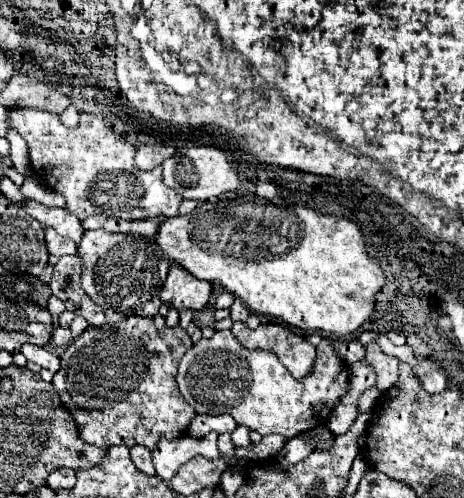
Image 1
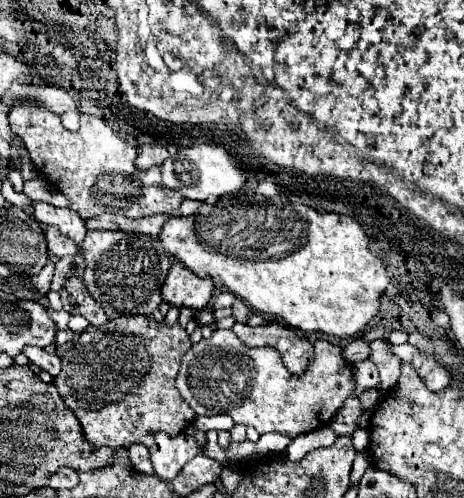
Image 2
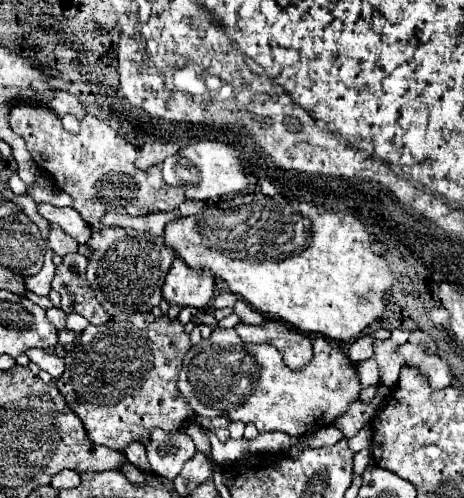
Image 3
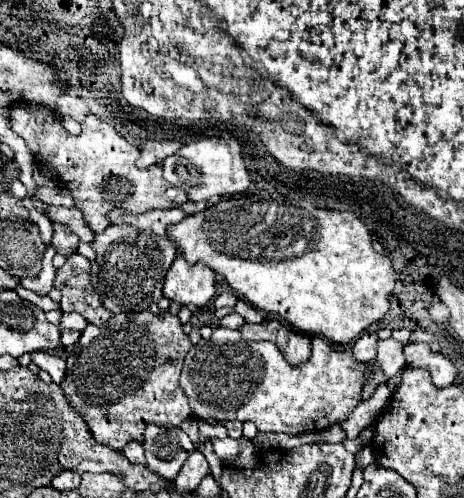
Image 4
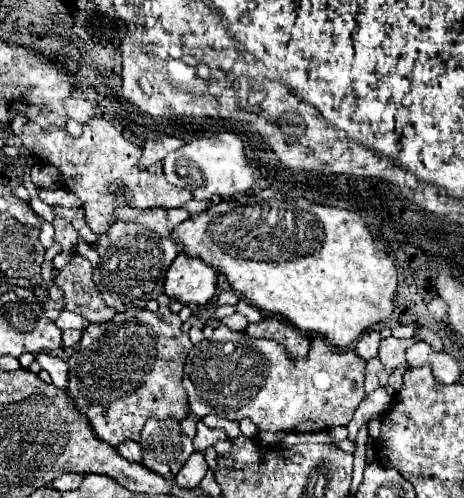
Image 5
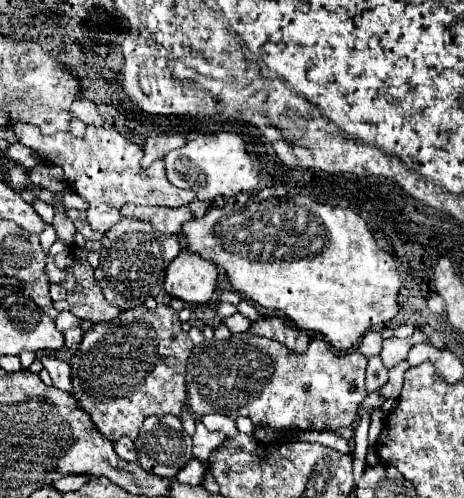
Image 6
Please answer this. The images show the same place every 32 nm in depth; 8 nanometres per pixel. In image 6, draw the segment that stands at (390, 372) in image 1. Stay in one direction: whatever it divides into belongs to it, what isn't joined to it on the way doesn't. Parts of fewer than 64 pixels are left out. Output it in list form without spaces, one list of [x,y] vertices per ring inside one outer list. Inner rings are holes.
[[[416,328],[414,334],[410,338],[406,338],[406,340],[398,340],[398,338],[384,340],[384,348],[380,352],[380,358],[384,360],[384,366],[386,368],[392,368],[396,362],[406,360],[410,348],[416,346],[416,344],[420,344],[420,342],[428,342],[426,334],[420,328]]]

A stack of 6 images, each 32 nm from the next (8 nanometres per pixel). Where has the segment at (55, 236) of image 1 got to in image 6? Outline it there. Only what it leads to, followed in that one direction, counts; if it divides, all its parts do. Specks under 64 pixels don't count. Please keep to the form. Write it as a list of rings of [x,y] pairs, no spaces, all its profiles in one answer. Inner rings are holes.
[[[56,210],[52,226],[56,228],[58,238],[60,238],[60,240],[66,240],[66,242],[70,244],[68,250],[72,250],[72,246],[74,246],[74,234],[76,234],[76,228],[74,228],[72,220],[68,220],[68,216],[66,216],[62,210]]]

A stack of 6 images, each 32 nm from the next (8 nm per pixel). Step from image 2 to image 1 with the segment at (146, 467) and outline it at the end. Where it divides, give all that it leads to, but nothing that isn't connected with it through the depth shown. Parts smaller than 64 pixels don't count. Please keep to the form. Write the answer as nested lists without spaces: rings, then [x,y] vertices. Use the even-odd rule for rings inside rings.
[[[132,446],[130,448],[130,458],[134,462],[134,466],[148,474],[148,476],[154,476],[154,468],[152,468],[152,456],[150,456],[150,450],[146,446]]]

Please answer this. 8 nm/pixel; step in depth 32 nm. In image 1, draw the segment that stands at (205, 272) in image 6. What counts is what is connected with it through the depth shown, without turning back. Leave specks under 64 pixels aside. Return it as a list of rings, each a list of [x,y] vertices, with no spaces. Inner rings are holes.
[[[172,264],[160,290],[160,300],[176,310],[202,310],[212,294],[212,282],[198,280],[182,266]]]

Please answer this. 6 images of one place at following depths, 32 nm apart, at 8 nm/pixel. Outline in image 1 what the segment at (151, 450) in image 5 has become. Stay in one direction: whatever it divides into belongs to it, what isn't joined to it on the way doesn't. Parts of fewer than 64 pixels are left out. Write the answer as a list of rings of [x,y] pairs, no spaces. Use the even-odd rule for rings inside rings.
[[[214,431],[210,432],[204,440],[194,440],[188,434],[174,438],[174,440],[160,436],[156,448],[152,450],[152,462],[156,468],[156,476],[160,476],[166,482],[172,480],[178,468],[198,454],[206,458],[220,458],[217,440],[218,434]]]

